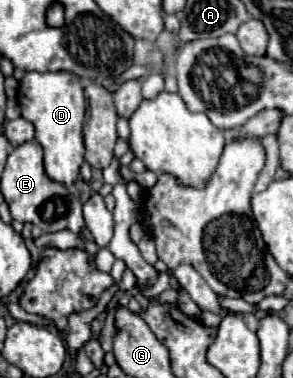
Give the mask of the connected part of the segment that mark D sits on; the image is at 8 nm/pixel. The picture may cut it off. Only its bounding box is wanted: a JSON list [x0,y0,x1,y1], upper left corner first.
[18,72,86,186]

